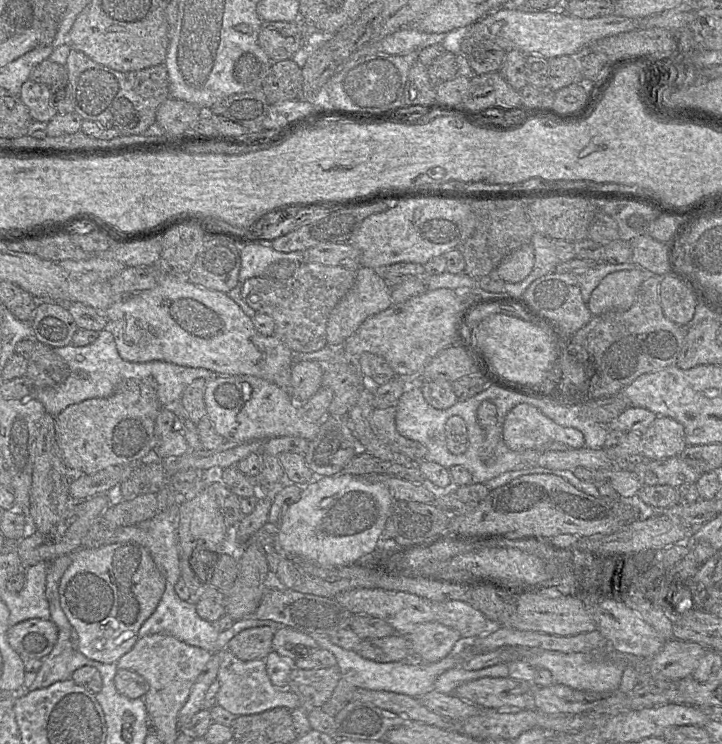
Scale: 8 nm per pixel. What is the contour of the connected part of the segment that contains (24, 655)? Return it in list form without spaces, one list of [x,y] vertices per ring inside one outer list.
[[[29,619],[10,626],[6,636],[9,645],[22,660],[41,660],[56,644],[58,629],[51,619]]]

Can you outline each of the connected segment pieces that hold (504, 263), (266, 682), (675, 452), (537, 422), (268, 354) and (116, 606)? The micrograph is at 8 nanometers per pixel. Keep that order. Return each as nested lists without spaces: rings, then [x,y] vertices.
[[[526,243],[505,257],[495,269],[507,283],[519,283],[532,271],[534,266],[534,248]]]
[[[227,648],[219,653],[219,689],[216,703],[235,716],[258,714],[273,708],[284,707],[293,710],[303,705],[303,700],[288,685],[277,687],[272,684],[266,670],[265,659],[243,661]]]
[[[663,416],[641,433],[640,459],[659,460],[679,456],[687,447],[682,424]]]
[[[527,403],[514,406],[505,416],[502,438],[513,451],[539,449],[552,442],[561,442],[569,448],[585,446],[584,435],[575,428],[563,427]]]
[[[164,267],[164,271],[162,272],[162,280],[156,287],[150,290],[145,290],[122,297],[121,299],[115,301],[105,312],[102,312],[107,318],[107,328],[105,329],[109,329],[109,331],[112,333],[116,349],[120,357],[129,362],[151,362],[159,360],[184,367],[205,368],[217,373],[218,376],[256,376],[276,384],[291,394],[291,369],[293,366],[293,352],[288,348],[288,346],[275,336],[264,336],[258,332],[254,327],[251,318],[248,317],[227,294],[194,285],[184,276],[185,275],[167,272],[166,268]]]
[[[118,542],[95,549],[80,548],[68,555],[71,564],[60,580],[58,593],[61,609],[78,636],[77,651],[104,664],[116,663],[132,649],[139,638],[140,627],[155,611],[165,590],[165,577],[149,551],[136,542]]]

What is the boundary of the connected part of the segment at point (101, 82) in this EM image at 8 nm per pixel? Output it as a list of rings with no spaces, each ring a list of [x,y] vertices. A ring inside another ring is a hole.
[[[71,49],[65,67],[74,111],[82,119],[94,121],[105,129],[117,130],[121,135],[143,134],[156,123],[157,109],[169,97],[169,78],[164,64],[118,72]]]

